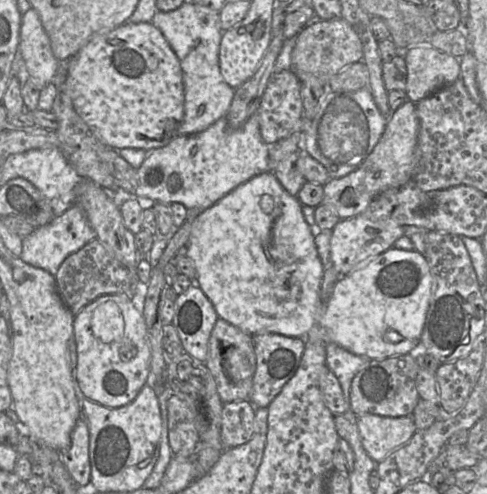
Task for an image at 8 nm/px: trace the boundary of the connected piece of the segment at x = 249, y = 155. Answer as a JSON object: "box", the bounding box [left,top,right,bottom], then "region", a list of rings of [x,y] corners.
{"box":[135,112,270,211],"region":[[[258,112],[254,113],[243,126],[236,129],[229,125],[226,116],[221,117],[199,133],[178,135],[166,146],[147,151],[150,153],[137,170],[138,185],[135,199],[165,204],[181,203],[188,210],[203,211],[240,184],[269,171],[269,149],[270,147],[263,141],[260,133]]]}

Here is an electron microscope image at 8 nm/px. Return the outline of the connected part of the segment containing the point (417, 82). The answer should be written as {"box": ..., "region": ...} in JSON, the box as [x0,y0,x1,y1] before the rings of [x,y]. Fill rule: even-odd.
{"box":[405,43,461,103],"region":[[[428,43],[405,52],[407,83],[405,92],[414,103],[449,85],[461,75],[459,60]]]}

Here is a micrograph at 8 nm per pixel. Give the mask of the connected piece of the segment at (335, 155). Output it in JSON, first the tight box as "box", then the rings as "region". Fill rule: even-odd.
{"box":[304,87,387,179],"region":[[[367,87],[342,93],[328,91],[315,117],[309,121],[304,152],[324,166],[329,179],[344,177],[356,170],[371,153],[384,132],[387,120]]]}

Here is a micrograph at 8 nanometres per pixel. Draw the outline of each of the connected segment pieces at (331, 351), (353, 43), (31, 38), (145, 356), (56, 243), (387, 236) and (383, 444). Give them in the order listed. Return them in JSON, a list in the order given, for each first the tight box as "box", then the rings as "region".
[{"box":[326,342,373,403],"region":[[[334,342],[327,345],[326,365],[338,379],[346,403],[350,403],[350,388],[353,378],[370,361],[373,360],[353,354]]]},{"box":[291,19,363,84],"region":[[[317,19],[308,23],[297,34],[291,54],[291,69],[298,74],[315,75],[323,84],[342,71],[346,66],[363,59],[363,44],[355,29],[344,19]]]},{"box":[18,8,60,90],"region":[[[33,8],[21,18],[18,54],[25,63],[26,75],[40,90],[52,82],[60,62],[53,55],[48,35]]]},{"box":[73,294,150,408],"region":[[[105,294],[84,306],[73,320],[77,348],[74,378],[84,398],[109,408],[130,403],[147,383],[150,349],[148,330],[132,297]]]},{"box":[19,204,97,276],"region":[[[74,204],[61,216],[55,217],[49,224],[35,229],[33,233],[22,238],[22,252],[19,258],[23,262],[41,268],[54,276],[69,255],[77,252],[96,237],[97,235],[84,210],[80,205]]]},{"box":[330,214,404,276],"region":[[[363,214],[341,219],[331,231],[330,259],[341,276],[347,275],[355,267],[392,248],[394,242],[404,235],[402,226],[394,221],[371,220]]]},{"box":[357,414,417,463],"region":[[[375,414],[358,415],[357,427],[364,450],[376,463],[406,444],[417,430],[412,416]]]}]

